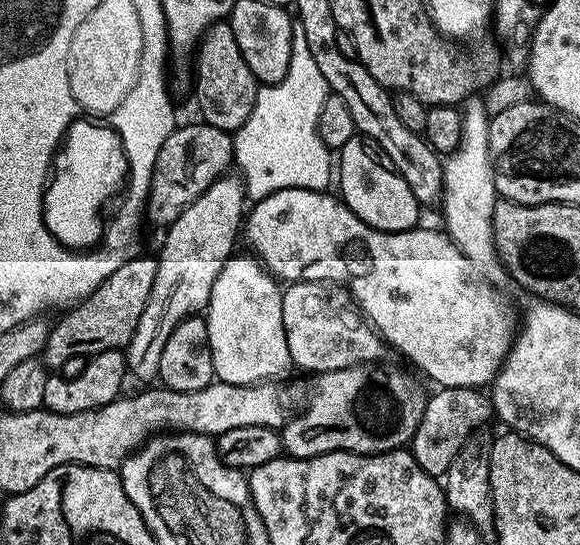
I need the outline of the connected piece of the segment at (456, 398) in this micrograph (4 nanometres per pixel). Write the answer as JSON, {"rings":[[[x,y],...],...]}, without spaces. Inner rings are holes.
{"rings":[[[442,386],[434,389],[434,394],[430,393],[425,399],[425,407],[423,408],[423,416],[419,420],[419,428],[415,428],[413,440],[411,443],[411,452],[415,456],[415,460],[419,464],[419,468],[423,468],[423,472],[434,476],[443,476],[447,472],[447,468],[451,464],[451,460],[455,460],[455,456],[460,452],[462,444],[474,434],[480,431],[481,426],[488,418],[494,417],[493,403],[488,397],[485,398],[480,389],[468,386],[467,388],[455,388],[454,386]]]}

